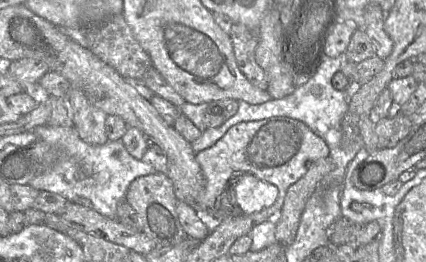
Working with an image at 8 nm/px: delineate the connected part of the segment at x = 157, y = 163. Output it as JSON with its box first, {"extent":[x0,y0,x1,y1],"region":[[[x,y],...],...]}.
{"extent":[29,125,166,218],"region":[[[44,125],[34,129],[40,141],[60,152],[60,159],[53,168],[29,183],[34,189],[59,194],[69,202],[89,206],[108,218],[117,218],[117,206],[126,198],[130,184],[141,176],[156,172],[166,173],[166,154],[147,150],[142,159],[135,159],[125,148],[122,139],[103,145],[90,145],[83,141],[74,127]]]}

